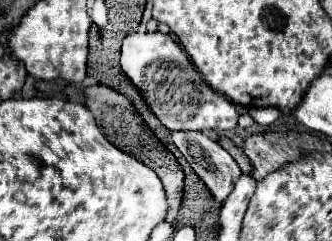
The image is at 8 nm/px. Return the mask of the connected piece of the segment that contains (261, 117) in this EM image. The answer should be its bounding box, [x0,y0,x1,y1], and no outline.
[249,107,281,125]

